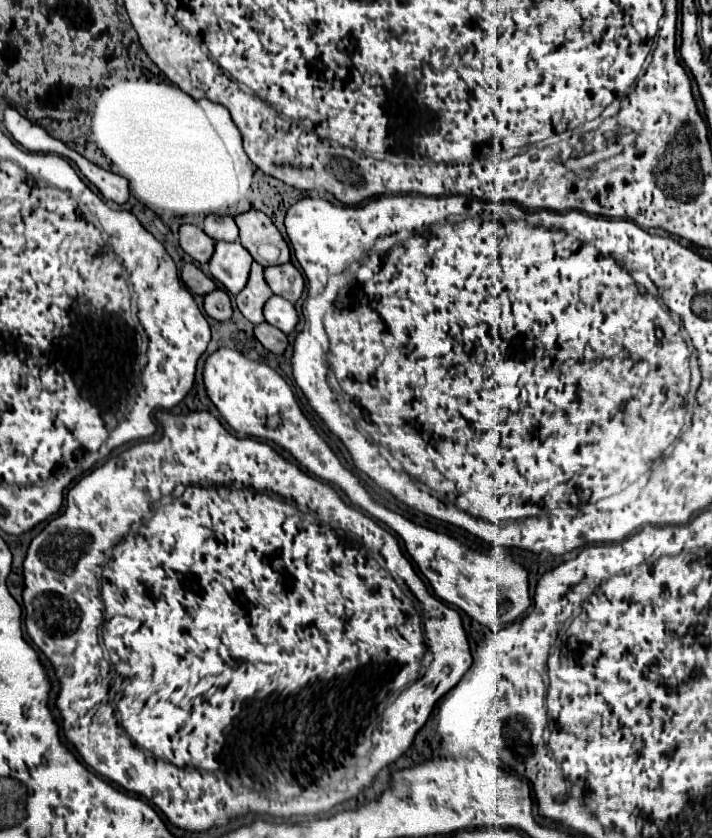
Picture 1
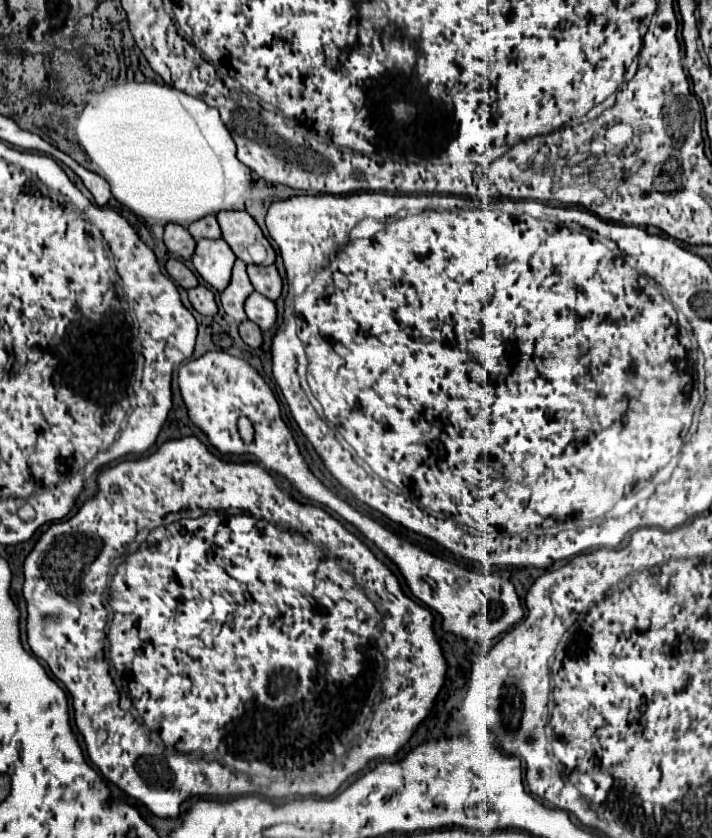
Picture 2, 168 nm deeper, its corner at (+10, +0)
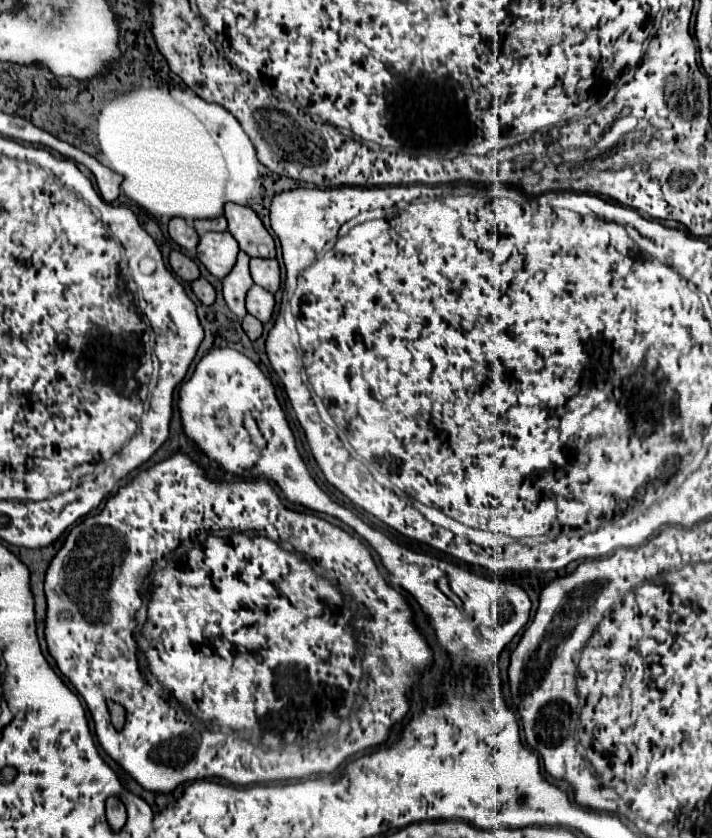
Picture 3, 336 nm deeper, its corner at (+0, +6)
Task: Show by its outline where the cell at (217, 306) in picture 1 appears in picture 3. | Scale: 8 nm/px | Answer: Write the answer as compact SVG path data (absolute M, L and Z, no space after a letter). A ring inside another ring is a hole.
M198 278L196 282L192 282L192 292L198 296L198 300L202 304L210 306L216 300L216 290L214 290L214 286L206 278Z

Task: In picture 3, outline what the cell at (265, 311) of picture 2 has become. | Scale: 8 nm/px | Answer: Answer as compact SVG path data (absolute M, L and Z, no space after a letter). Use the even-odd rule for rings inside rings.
M252 286L248 290L248 296L246 296L248 314L256 316L260 322L268 322L272 318L274 306L276 306L276 300L274 300L272 292L266 292L260 286Z

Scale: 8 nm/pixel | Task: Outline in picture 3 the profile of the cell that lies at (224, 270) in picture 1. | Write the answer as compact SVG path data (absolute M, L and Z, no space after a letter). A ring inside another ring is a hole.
M208 232L200 238L196 256L212 276L222 280L232 272L238 252L240 248L230 232Z

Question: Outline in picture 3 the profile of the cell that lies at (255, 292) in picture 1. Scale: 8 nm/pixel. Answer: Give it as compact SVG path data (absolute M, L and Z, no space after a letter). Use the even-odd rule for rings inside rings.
M246 252L238 254L238 262L232 272L222 280L222 292L228 308L242 320L246 316L246 292L254 286L250 274L250 256Z

